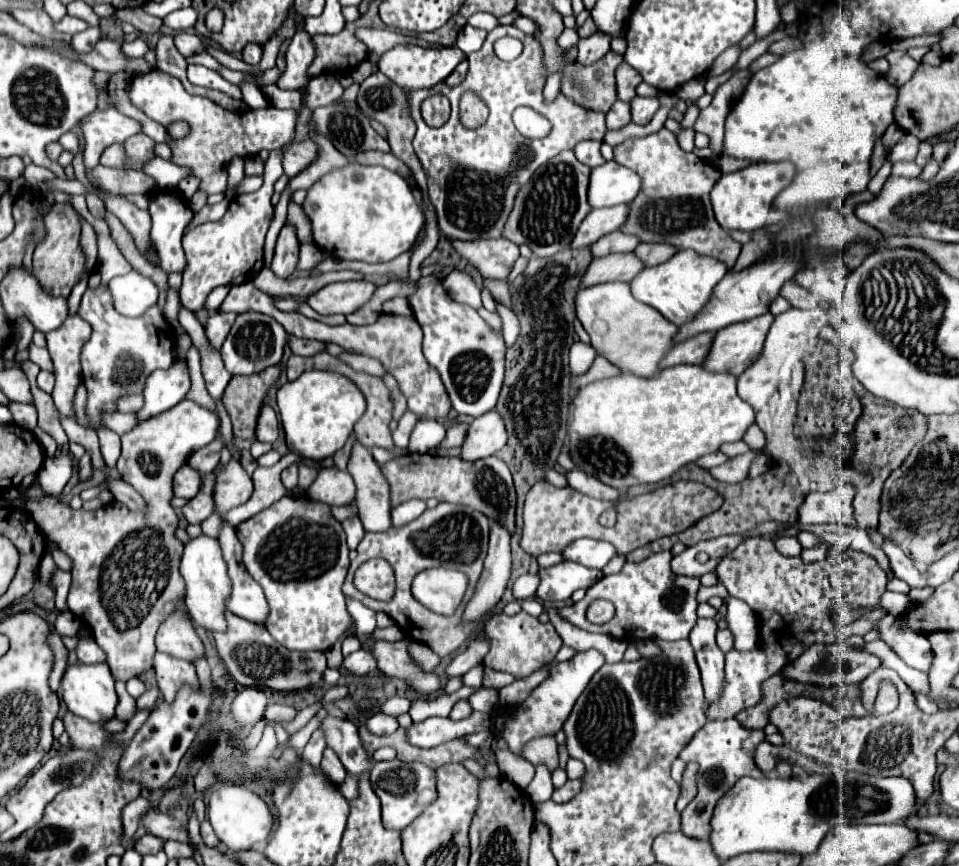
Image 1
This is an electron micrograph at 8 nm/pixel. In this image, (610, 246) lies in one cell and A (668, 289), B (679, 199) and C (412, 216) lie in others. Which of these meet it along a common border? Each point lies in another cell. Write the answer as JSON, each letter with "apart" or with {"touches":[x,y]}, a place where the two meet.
{"A":"apart","B":{"touches":[630,234]},"C":"apart"}

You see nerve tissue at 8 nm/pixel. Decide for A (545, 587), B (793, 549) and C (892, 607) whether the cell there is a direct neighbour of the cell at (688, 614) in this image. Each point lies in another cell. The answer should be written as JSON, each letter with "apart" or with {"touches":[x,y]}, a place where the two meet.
{"A":{"touches":[595,581]},"B":"apart","C":"apart"}

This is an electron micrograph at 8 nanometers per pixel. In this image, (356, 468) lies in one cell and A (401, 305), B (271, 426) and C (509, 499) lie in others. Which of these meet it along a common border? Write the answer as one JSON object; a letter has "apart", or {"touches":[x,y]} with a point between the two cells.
{"A":"apart","B":"apart","C":{"touches":[388,485]}}

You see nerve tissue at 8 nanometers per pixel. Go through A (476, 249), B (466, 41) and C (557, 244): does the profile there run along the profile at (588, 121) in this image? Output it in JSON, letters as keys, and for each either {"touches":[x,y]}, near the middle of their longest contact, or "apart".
{"A":{"touches":[474,240]},"B":{"touches":[481,46]},"C":{"touches":[525,183]}}

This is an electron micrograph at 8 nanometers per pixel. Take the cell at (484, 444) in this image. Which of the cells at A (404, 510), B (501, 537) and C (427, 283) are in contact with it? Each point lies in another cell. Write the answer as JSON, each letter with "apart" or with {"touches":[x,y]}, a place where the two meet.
{"A":"apart","B":"apart","C":{"touches":[482,414]}}

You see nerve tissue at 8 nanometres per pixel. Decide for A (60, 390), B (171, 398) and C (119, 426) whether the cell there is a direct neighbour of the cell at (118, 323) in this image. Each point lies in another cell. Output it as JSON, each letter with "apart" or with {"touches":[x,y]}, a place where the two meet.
{"A":{"touches":[83,345]},"B":{"touches":[152,372]},"C":{"touches":[105,413]}}

